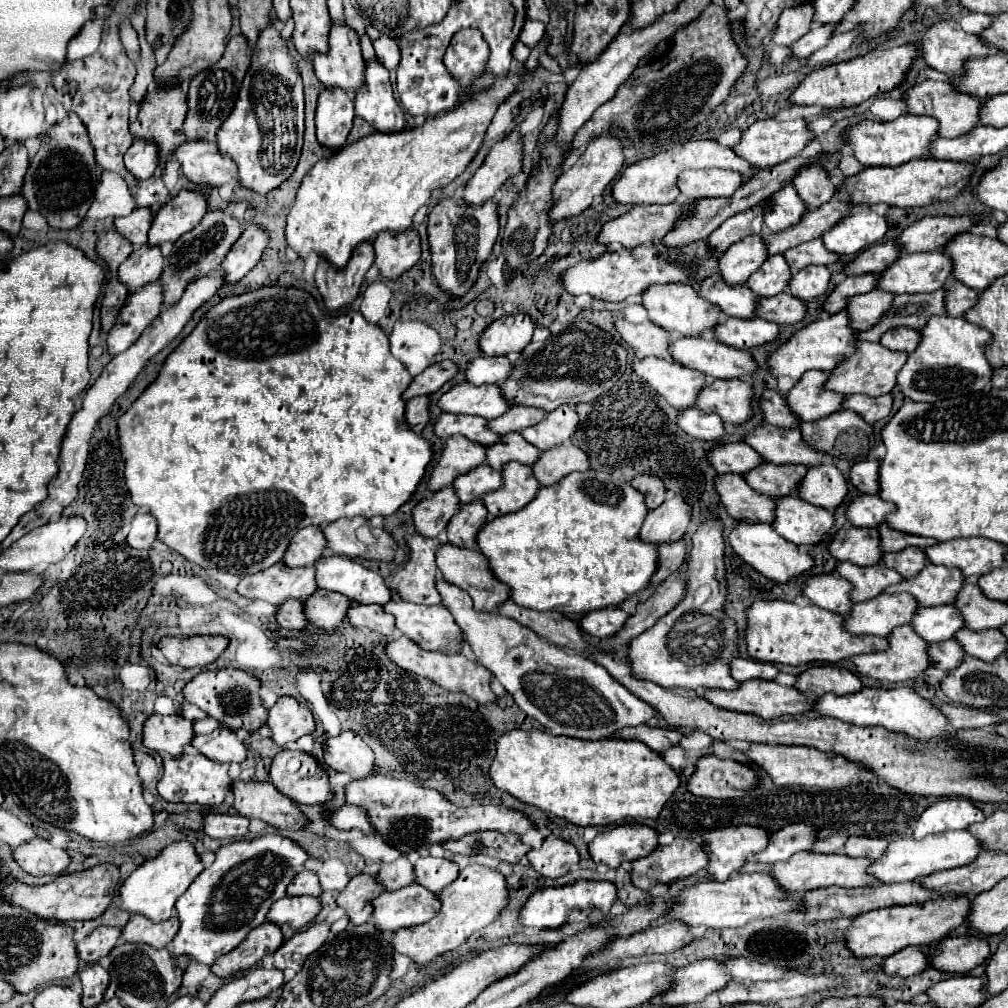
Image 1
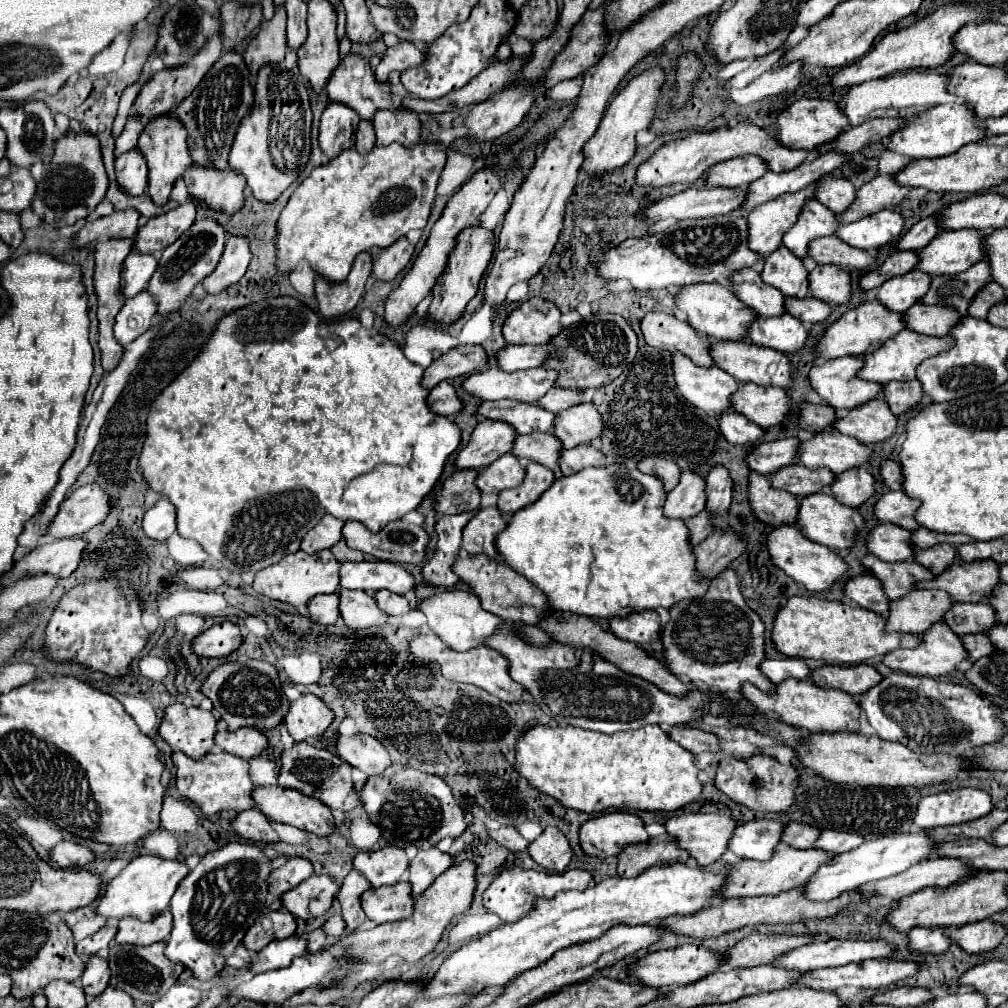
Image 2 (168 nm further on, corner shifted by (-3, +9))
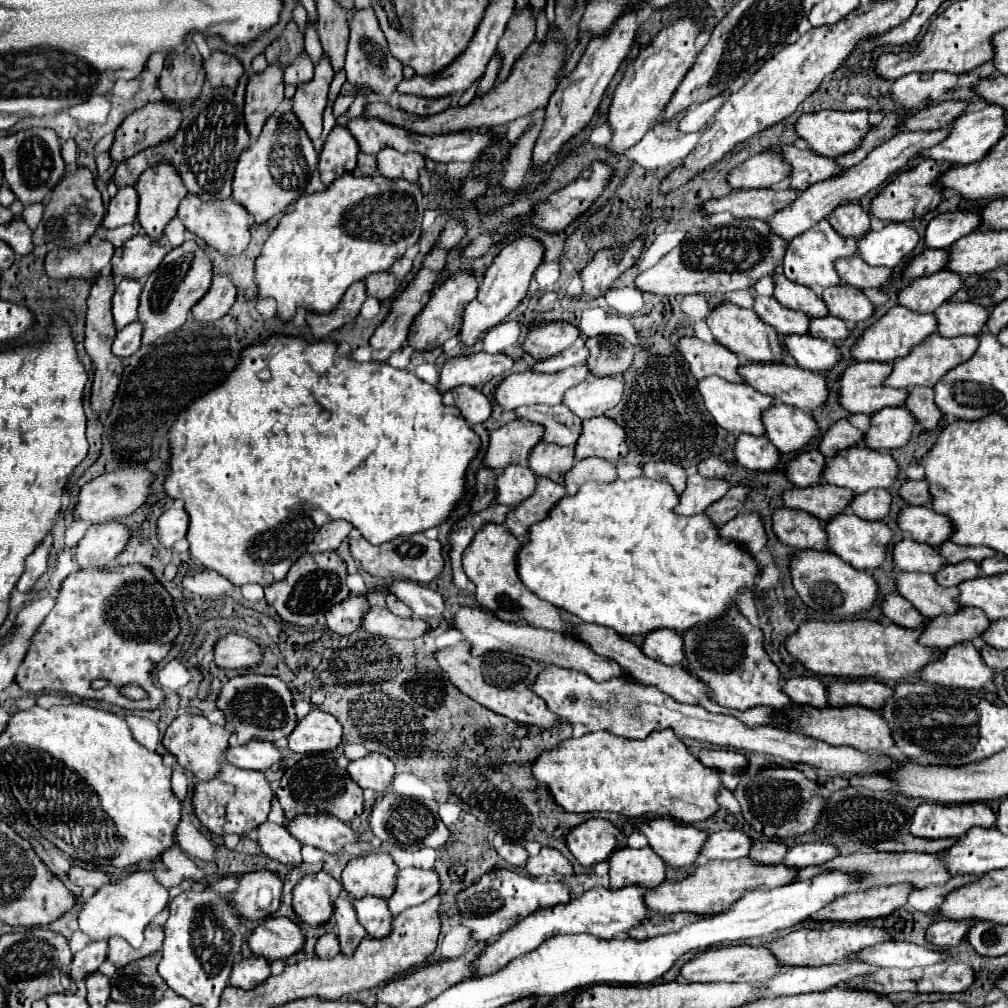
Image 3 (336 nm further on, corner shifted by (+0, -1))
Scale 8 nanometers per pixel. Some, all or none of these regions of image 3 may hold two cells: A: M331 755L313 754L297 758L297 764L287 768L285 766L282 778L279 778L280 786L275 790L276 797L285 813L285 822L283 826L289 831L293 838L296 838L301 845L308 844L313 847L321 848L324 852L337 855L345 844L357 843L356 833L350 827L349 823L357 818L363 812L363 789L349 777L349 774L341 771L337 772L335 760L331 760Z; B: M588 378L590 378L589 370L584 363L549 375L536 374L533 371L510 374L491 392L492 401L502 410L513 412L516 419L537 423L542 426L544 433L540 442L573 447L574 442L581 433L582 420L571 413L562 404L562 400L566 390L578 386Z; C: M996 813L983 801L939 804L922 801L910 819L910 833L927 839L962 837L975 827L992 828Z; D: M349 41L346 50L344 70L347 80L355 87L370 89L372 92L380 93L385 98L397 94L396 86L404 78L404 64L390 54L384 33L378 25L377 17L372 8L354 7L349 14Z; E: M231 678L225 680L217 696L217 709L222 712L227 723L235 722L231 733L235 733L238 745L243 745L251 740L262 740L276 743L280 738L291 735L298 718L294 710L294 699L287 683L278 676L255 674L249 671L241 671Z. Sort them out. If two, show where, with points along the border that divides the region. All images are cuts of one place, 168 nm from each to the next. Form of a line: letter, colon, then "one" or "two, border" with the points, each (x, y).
A: two, border (285, 817), (290, 818), (301, 813), (329, 813), (348, 824)
B: two, border (561, 403), (526, 404), (519, 406), (513, 412)
C: one
D: one
E: one

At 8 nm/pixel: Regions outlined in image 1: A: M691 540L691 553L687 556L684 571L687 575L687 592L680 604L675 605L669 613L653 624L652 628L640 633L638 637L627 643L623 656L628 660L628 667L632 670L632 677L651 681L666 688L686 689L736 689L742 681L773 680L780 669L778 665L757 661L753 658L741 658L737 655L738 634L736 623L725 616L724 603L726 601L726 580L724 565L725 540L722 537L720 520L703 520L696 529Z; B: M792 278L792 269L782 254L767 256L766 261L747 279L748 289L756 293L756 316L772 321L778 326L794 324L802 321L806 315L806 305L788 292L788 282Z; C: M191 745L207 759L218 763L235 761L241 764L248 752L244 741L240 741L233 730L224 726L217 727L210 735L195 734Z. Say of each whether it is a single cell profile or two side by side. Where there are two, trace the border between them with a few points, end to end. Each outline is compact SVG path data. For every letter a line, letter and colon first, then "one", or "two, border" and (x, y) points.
A: two, border (737, 655), (729, 662), (729, 673), (739, 683)
B: two, border (787, 290), (784, 289), (771, 296), (757, 296)
C: one

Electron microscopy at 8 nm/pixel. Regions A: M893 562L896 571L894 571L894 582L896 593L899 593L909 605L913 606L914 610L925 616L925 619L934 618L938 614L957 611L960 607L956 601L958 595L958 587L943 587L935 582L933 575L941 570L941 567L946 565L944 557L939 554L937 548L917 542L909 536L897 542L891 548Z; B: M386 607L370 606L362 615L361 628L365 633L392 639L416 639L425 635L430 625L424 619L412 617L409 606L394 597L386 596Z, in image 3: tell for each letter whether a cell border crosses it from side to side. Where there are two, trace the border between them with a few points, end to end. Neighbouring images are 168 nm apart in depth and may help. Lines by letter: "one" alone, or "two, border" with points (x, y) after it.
A: two, border (897, 570), (915, 571), (933, 574)
B: two, border (386, 606), (397, 616), (411, 617)

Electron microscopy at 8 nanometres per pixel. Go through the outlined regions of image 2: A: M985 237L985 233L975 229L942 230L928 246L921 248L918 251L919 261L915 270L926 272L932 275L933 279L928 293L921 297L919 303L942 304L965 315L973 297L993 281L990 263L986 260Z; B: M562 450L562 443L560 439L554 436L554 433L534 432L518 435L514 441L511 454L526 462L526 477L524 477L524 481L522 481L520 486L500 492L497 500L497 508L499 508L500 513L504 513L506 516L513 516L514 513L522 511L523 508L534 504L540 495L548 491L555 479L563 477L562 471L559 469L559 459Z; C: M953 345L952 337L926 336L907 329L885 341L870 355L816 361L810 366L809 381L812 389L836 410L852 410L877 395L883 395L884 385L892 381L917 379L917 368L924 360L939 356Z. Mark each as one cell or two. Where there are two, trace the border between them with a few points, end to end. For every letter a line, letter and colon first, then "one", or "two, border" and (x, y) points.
A: two, border (985, 260), (977, 261), (964, 271), (951, 274), (936, 274), (933, 277)
B: two, border (526, 462), (528, 460), (538, 461), (553, 470), (556, 473), (554, 475), (555, 478)
C: two, border (863, 357), (863, 366), (859, 370), (858, 376), (883, 385)

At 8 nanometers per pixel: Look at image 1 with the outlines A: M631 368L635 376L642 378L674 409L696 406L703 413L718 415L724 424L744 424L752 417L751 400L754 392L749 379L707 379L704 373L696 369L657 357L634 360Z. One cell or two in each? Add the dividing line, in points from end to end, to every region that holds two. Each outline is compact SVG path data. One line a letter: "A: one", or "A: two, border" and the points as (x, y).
A: two, border (709, 379), (695, 397), (696, 405)

